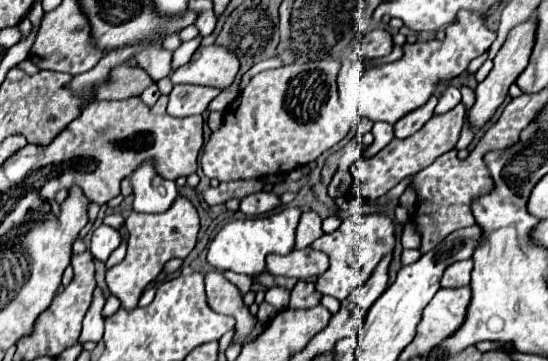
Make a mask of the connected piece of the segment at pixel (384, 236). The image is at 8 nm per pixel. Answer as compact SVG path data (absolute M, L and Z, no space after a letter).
M353 212L343 220L343 224L335 232L323 234L319 240L313 242L315 250L321 250L331 258L329 270L315 280L315 288L321 294L337 298L339 302L345 300L355 288L359 288L371 276L373 268L381 262L385 254L393 250L393 246L395 246L395 224L389 216Z

